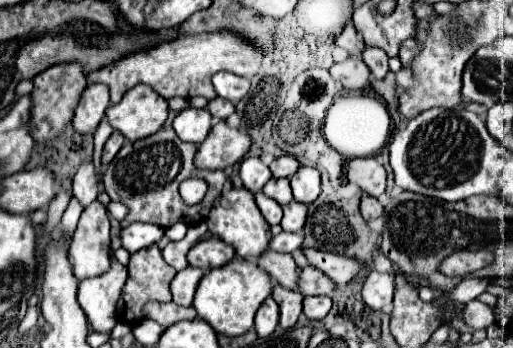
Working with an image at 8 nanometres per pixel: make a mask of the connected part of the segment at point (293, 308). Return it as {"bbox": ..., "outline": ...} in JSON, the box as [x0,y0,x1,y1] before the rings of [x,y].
{"bbox":[272,286,302,330],"outline":[[[274,286],[272,298],[280,306],[280,326],[284,330],[292,328],[298,322],[298,316],[302,314],[302,294],[294,290],[286,290],[282,286]]]}

